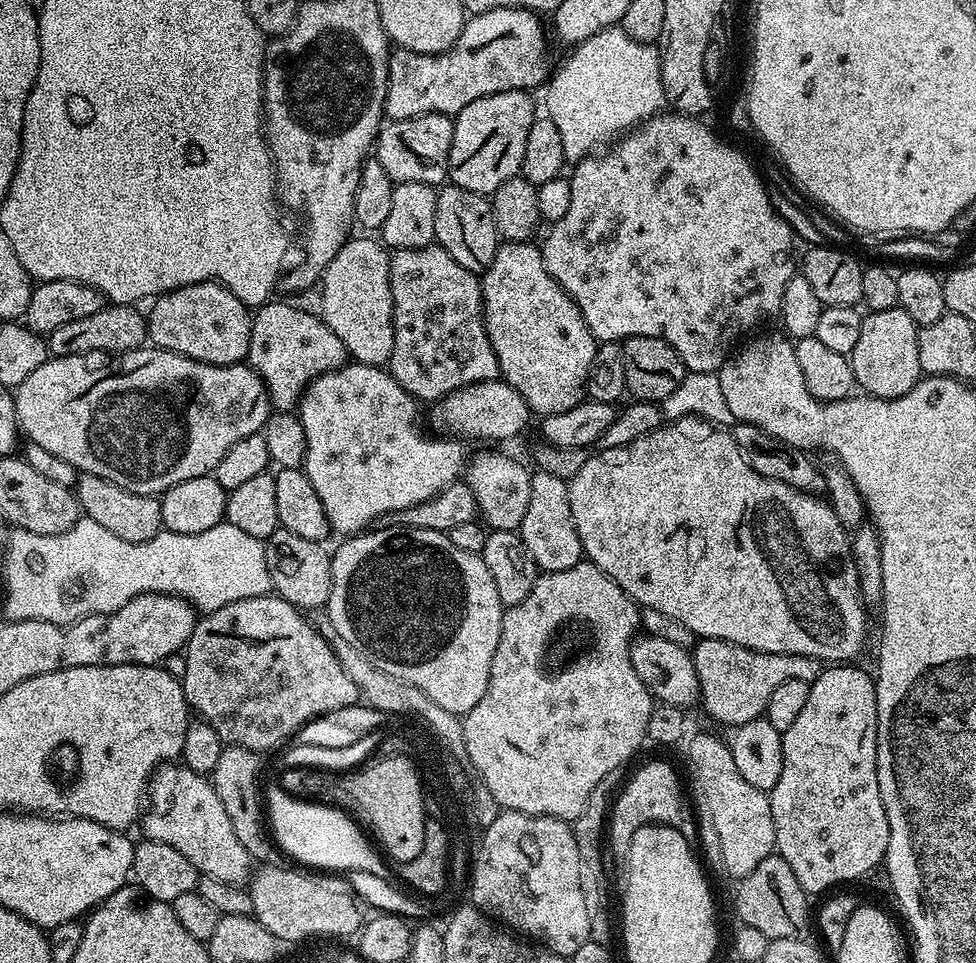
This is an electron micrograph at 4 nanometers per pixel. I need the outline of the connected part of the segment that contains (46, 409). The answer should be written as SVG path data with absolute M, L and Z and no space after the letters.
M141 346L129 352L83 352L81 356L52 356L26 382L14 389L16 398L16 420L20 431L31 443L42 446L42 450L50 450L62 462L70 462L77 473L98 474L98 478L106 478L134 494L156 496L162 494L170 486L178 486L178 482L186 482L190 478L198 478L215 473L218 462L234 446L234 442L242 442L242 438L255 436L268 423L268 417L273 411L272 403L268 400L268 391L264 380L247 363L239 364L207 364L177 352L167 352L164 348Z

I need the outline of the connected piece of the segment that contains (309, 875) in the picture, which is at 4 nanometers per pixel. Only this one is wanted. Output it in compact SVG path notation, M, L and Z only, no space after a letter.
M275 864L255 869L248 882L252 913L277 941L300 942L312 936L340 938L340 896L352 892L343 877L312 870L288 870Z

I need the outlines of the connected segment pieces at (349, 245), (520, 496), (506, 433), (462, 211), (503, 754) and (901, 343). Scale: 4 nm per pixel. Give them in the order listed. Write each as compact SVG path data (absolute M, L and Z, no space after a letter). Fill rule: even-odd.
M360 234L364 236L353 235L342 246L342 250L338 250L338 254L334 254L334 262L330 262L330 266L326 266L322 279L319 281L318 289L320 288L320 308L318 307L319 315L326 322L326 326L330 326L330 330L334 330L334 334L338 334L338 338L342 341L342 346L346 346L349 357L357 364L369 364L375 368L387 365L388 360L392 357L394 350L394 298L390 294L390 262L388 261L390 252L387 247L379 239L373 238L371 235Z
M480 452L466 464L466 482L476 499L479 519L489 529L514 532L526 518L526 506L530 506L530 482L532 472L524 469L512 456L500 452Z
M502 378L474 382L470 386L462 386L457 392L446 394L435 401L427 409L426 420L433 424L437 433L448 438L463 438L471 440L512 440L528 424L530 413L526 398L514 390ZM429 420L429 421L428 421Z
M448 182L436 193L436 209L434 210L435 243L445 248L466 270L482 274L494 262L494 254L498 247L498 233L491 199L485 193L466 190L462 186Z
M581 562L570 566L570 570L558 570L557 572L546 572L537 575L534 586L530 590L530 594L526 594L526 598L522 602L518 602L513 608L504 609L504 617L502 618L502 634L498 638L498 650L494 650L494 662L490 662L490 682L486 686L486 694L482 694L482 698L478 698L478 706L474 706L468 712L465 712L462 717L464 726L464 751L463 755L468 756L468 760L472 763L474 771L480 775L479 783L484 785L487 790L494 794L494 798L500 804L501 809L510 812L521 812L522 814L530 814L531 816L552 816L556 820L571 822L577 820L582 814L584 807L593 799L592 796L596 792L596 784L600 784L615 768L620 768L636 751L640 748L640 743L645 743L648 730L647 724L650 722L651 712L654 707L654 697L648 691L648 687L640 681L638 674L632 665L632 642L640 628L641 609L638 607L635 600L631 600L628 595L618 586L618 582L614 582L607 576L596 564L591 562Z
M897 306L868 312L850 357L857 385L867 395L877 396L879 400L893 400L909 392L922 379L918 362L919 333L920 328L904 308Z

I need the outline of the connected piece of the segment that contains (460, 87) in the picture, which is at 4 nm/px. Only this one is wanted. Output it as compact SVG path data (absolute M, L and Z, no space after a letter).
M531 8L486 10L465 19L458 42L448 52L419 56L396 48L388 57L385 117L389 121L405 120L431 112L455 117L470 102L478 102L483 96L506 90L539 89L550 76L548 40L540 20L543 19Z

